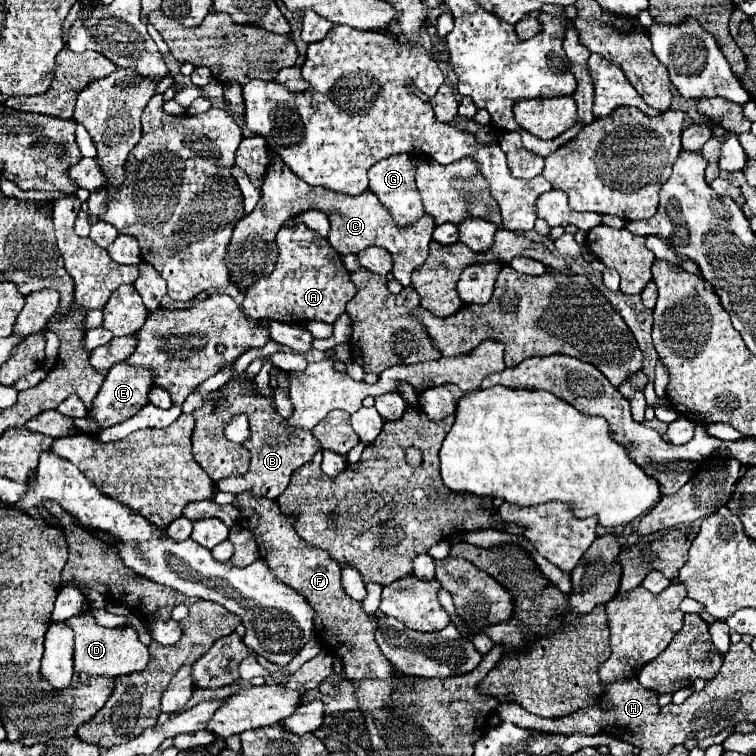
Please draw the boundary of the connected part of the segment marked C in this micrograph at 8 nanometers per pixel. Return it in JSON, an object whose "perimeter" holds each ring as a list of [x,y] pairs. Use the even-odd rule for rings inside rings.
{"perimeter":[[[272,153],[272,161],[264,173],[264,183],[262,183],[262,197],[258,207],[250,213],[244,215],[232,233],[228,251],[226,251],[226,265],[232,277],[232,283],[238,285],[240,291],[248,291],[256,281],[262,277],[268,277],[274,267],[276,267],[276,233],[280,227],[298,217],[300,213],[308,209],[318,209],[328,215],[330,219],[330,233],[328,241],[330,245],[340,253],[358,253],[364,251],[372,245],[386,249],[392,255],[392,275],[404,285],[410,285],[410,275],[412,271],[422,265],[428,257],[428,243],[432,241],[432,231],[434,231],[434,219],[432,215],[424,213],[418,221],[410,223],[408,227],[398,227],[388,209],[378,201],[378,197],[366,189],[360,195],[342,195],[336,191],[328,191],[326,187],[308,187],[302,179],[296,179],[288,167],[284,167],[284,161],[280,161],[280,155]]]}

